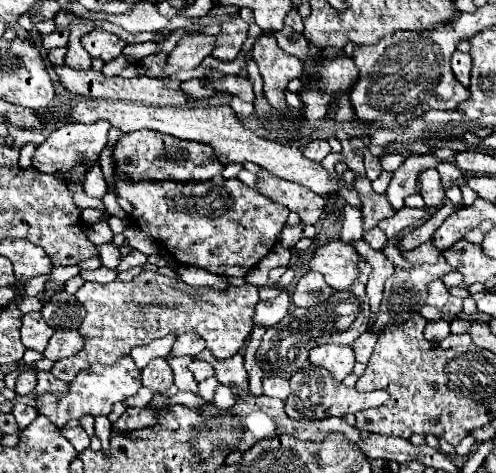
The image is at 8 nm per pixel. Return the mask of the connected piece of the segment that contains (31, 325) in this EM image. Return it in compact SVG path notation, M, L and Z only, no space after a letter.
M30 312L30 314L22 316L20 336L22 336L22 344L26 348L32 348L36 352L44 352L52 334L54 334L54 330L44 322L40 312Z

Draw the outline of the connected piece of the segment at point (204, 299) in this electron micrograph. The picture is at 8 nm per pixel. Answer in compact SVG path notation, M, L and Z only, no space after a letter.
M154 270L152 272L140 272L140 280L134 280L134 282L114 280L110 284L104 284L104 286L88 282L76 292L76 298L86 308L86 318L82 320L82 324L78 328L80 336L84 338L84 348L72 358L64 358L60 362L54 362L54 366L50 370L58 380L64 380L64 382L72 382L74 376L82 370L82 366L92 366L96 362L114 364L122 356L128 356L134 346L150 344L152 340L162 338L166 334L178 336L178 334L184 334L184 332L196 332L200 338L206 340L206 348L216 358L230 358L246 346L246 340L248 340L252 326L254 326L252 324L254 308L260 300L258 298L258 286L252 286L252 284L228 286L226 290L218 292L218 290L210 290L210 288L188 286L178 278L166 278L162 274L156 274Z

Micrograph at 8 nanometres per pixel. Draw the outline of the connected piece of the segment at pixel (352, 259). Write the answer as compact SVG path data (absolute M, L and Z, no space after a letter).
M334 240L314 250L308 266L310 270L320 272L334 290L348 290L358 278L358 262L360 254L350 244Z

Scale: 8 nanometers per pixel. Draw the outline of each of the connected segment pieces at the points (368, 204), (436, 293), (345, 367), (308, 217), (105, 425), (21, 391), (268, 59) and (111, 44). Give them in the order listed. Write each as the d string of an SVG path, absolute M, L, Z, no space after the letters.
M374 190L372 194L364 194L360 196L362 200L362 214L364 214L364 230L370 230L374 228L380 220L388 218L388 216L394 216L394 208L388 204L388 198L386 196L378 196Z
M436 280L436 284L432 282L430 288L428 288L428 304L436 306L436 308L442 308L446 302L448 302L448 288L444 286L442 280Z
M324 344L310 350L310 364L326 368L334 380L344 380L354 368L354 352L350 346Z
M268 170L258 172L256 190L262 192L264 196L272 198L274 202L284 204L284 208L288 208L290 212L296 212L304 224L316 224L326 210L322 196L314 194L312 190L308 190L300 184L280 180L280 178L272 176Z
M96 416L95 417L95 424L94 430L95 434L101 440L102 451L105 453L106 456L110 454L110 444L109 440L111 438L111 422L107 418L107 416Z
M24 370L16 378L16 394L18 396L30 396L36 386L36 372L34 370Z
M262 36L254 44L254 60L260 68L264 80L264 96L268 98L270 106L286 112L284 92L292 78L302 76L302 62L296 56L280 50L272 36Z
M92 30L90 34L82 36L82 46L90 52L92 58L102 58L104 62L110 62L112 58L120 56L126 40L106 30Z

